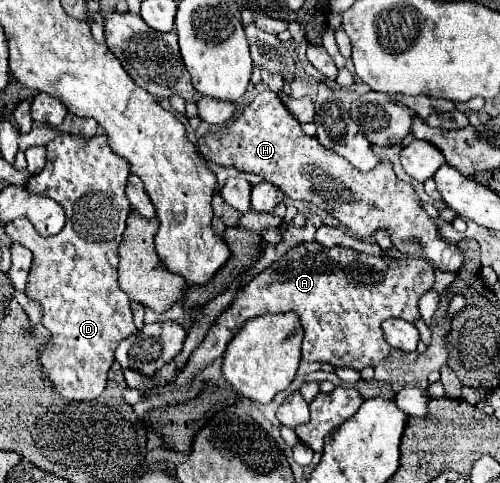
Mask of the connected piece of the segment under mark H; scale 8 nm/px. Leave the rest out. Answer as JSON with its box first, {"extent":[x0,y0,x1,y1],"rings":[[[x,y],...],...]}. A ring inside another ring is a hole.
{"extent":[197,91,463,273],"rings":[[[273,91],[259,93],[231,127],[209,131],[197,145],[207,161],[255,173],[275,183],[287,197],[315,203],[347,225],[357,237],[369,237],[377,229],[387,229],[395,249],[405,255],[429,259],[441,271],[455,273],[463,265],[461,251],[439,237],[435,219],[421,209],[413,185],[395,175],[391,161],[385,159],[367,173],[355,169],[349,161],[325,149],[315,137],[305,135]]]}

